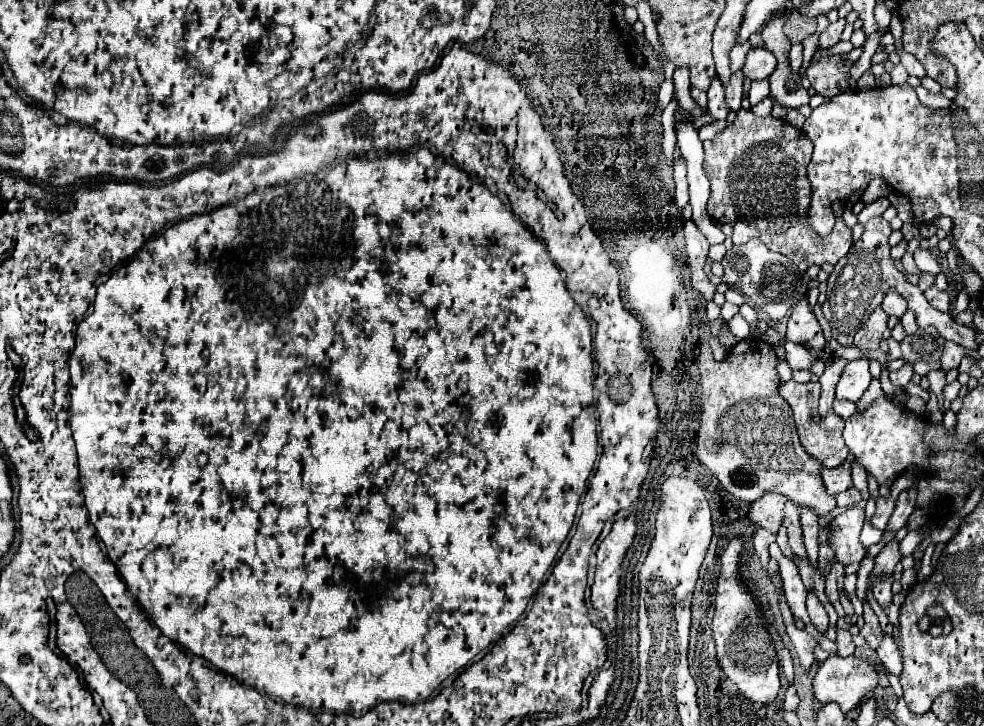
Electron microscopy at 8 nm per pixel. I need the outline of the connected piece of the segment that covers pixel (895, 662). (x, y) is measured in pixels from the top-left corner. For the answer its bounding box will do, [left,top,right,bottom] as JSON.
[877,636,901,676]

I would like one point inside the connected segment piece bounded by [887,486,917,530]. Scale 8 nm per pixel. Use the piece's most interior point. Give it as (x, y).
(906, 502)

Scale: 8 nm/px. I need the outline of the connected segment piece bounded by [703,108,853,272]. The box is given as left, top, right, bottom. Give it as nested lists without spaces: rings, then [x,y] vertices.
[[[741,108],[737,118],[721,134],[703,142],[703,148],[703,168],[711,182],[709,214],[719,224],[733,226],[733,244],[759,238],[773,252],[793,260],[801,272],[813,264],[837,264],[849,252],[853,234],[839,210],[829,236],[819,236],[807,226],[807,206],[811,204],[807,164],[811,162],[813,146],[803,130],[791,126],[787,120],[773,116],[759,118],[751,110]]]

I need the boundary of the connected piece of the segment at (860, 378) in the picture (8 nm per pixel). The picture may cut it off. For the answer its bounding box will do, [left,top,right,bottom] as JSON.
[837,358,873,402]

